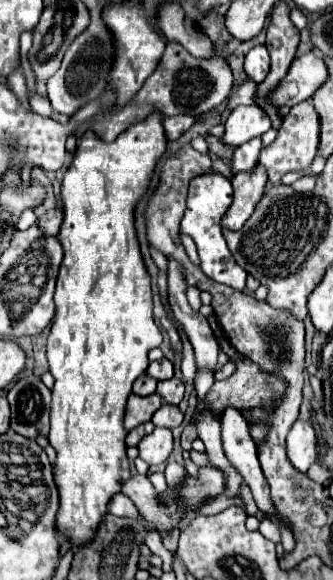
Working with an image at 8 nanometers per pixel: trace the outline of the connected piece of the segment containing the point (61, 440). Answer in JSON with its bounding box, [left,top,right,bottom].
[48,111,168,545]

